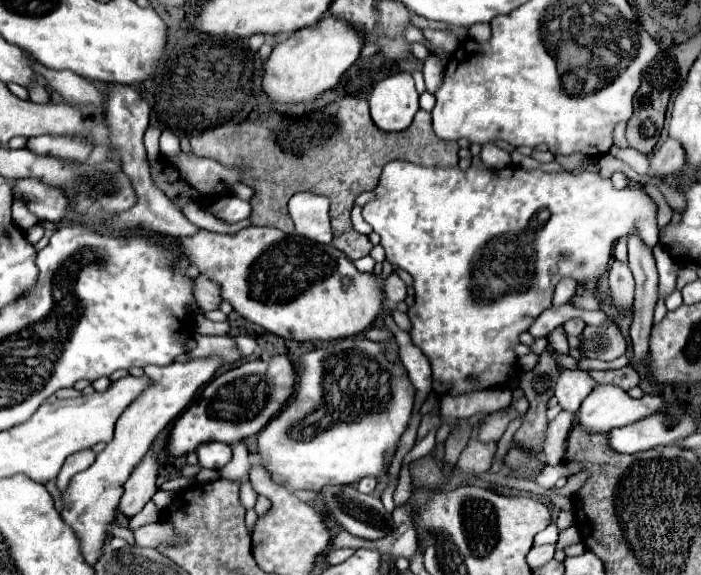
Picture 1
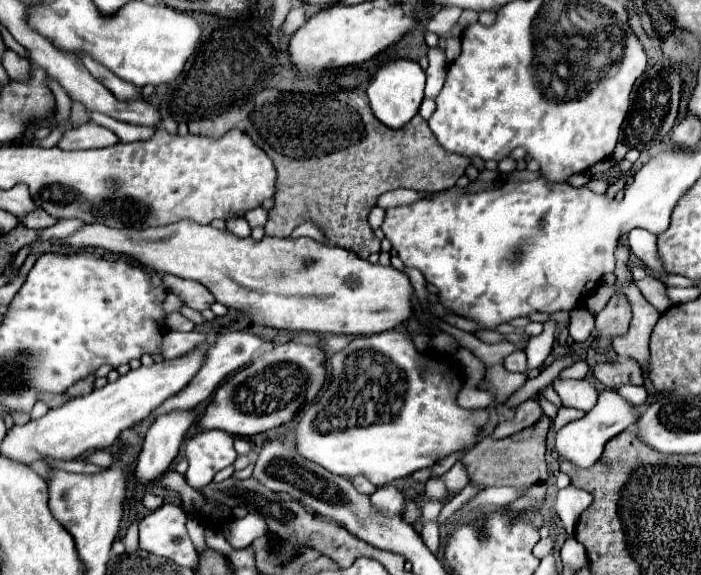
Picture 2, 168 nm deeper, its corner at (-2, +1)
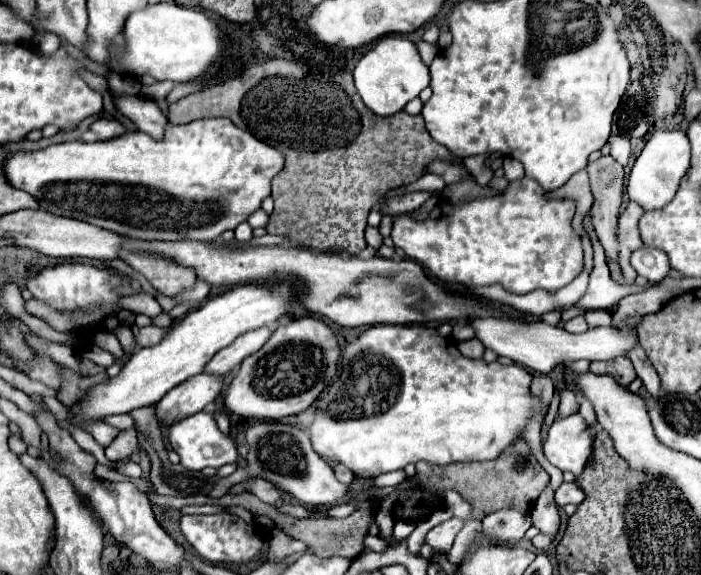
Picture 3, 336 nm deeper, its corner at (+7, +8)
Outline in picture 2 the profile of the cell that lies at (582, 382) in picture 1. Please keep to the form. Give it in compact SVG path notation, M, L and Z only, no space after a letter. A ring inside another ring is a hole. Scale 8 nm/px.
M554 379L552 389L558 393L562 407L590 411L596 403L598 391L590 379Z

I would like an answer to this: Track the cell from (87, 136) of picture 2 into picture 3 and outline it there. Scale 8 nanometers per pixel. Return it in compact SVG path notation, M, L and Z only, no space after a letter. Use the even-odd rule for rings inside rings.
M101 118L81 138L85 142L101 142L101 140L117 138L123 132L125 132L125 126L119 120L115 120L115 118Z

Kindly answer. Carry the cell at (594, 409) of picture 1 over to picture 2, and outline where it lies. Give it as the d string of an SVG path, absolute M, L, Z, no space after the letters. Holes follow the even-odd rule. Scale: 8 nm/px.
M604 389L604 391L600 391L598 401L592 407L592 411L588 411L582 419L564 425L556 433L556 451L560 457L568 459L570 463L574 463L578 467L590 467L592 463L596 463L600 459L604 443L608 439L616 437L618 433L626 431L636 421L638 421L638 407L634 407L630 401L626 401L618 391Z

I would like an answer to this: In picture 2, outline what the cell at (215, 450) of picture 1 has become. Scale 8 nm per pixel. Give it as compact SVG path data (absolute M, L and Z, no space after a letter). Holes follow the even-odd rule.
M224 431L194 433L186 441L184 451L190 463L186 483L196 491L202 491L202 487L206 487L220 469L236 461L234 437Z

